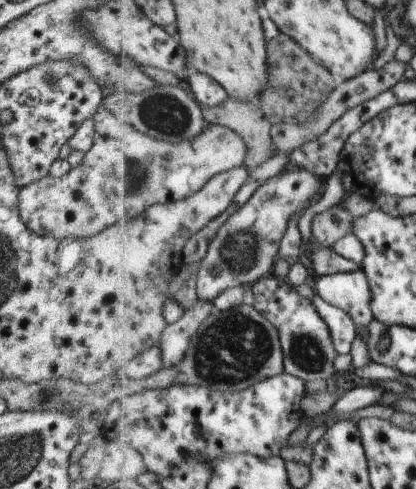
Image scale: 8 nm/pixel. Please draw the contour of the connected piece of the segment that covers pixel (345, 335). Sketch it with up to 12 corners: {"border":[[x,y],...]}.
{"border":[[314,293],[314,308],[328,324],[334,348],[348,354],[355,320]]}

